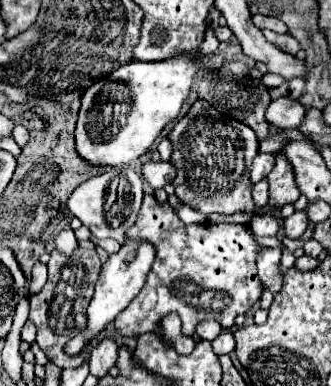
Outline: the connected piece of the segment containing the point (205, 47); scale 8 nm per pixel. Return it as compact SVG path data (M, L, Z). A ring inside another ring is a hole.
M209 28L207 30L207 34L205 34L205 40L203 40L203 44L199 46L199 54L201 56L207 56L207 54L213 54L213 52L217 52L217 48L219 48L219 40L215 38L215 32Z

